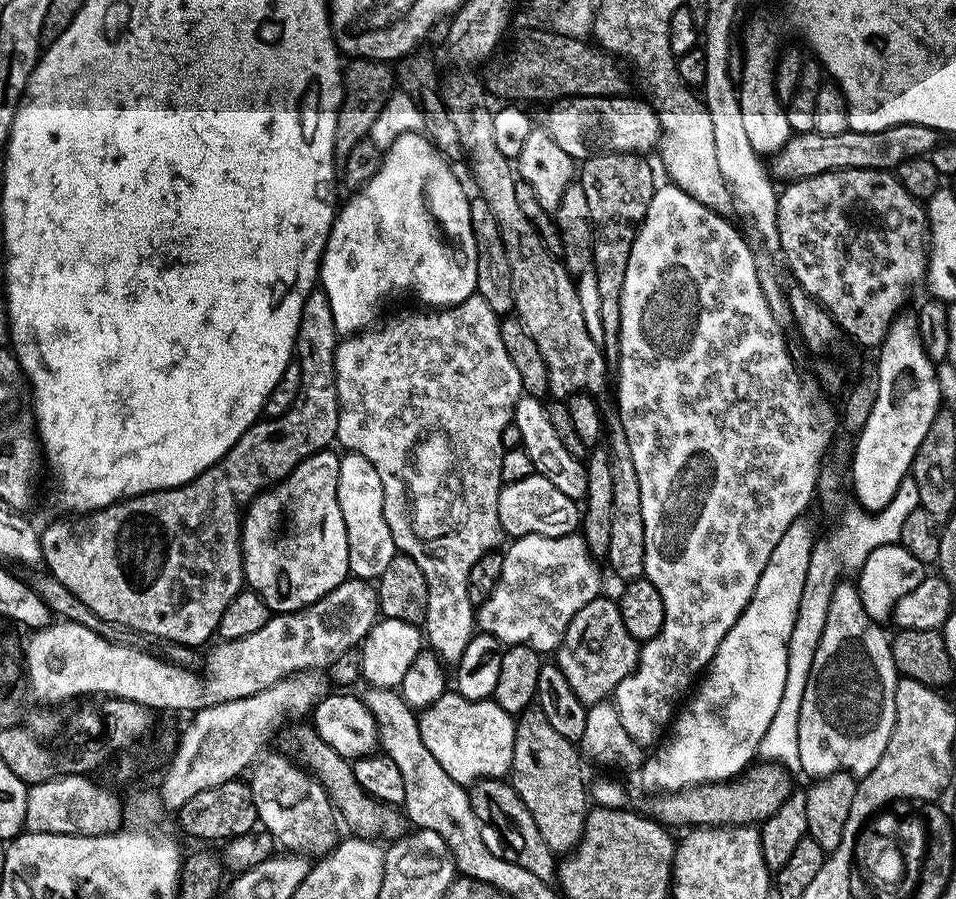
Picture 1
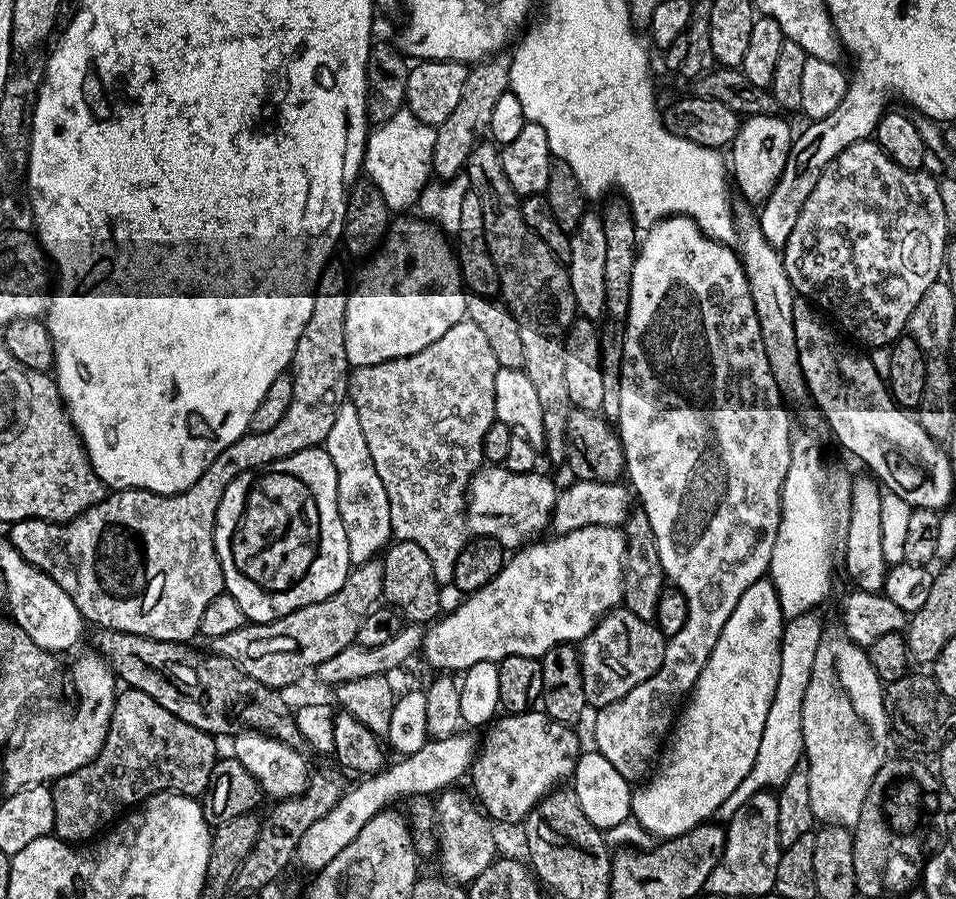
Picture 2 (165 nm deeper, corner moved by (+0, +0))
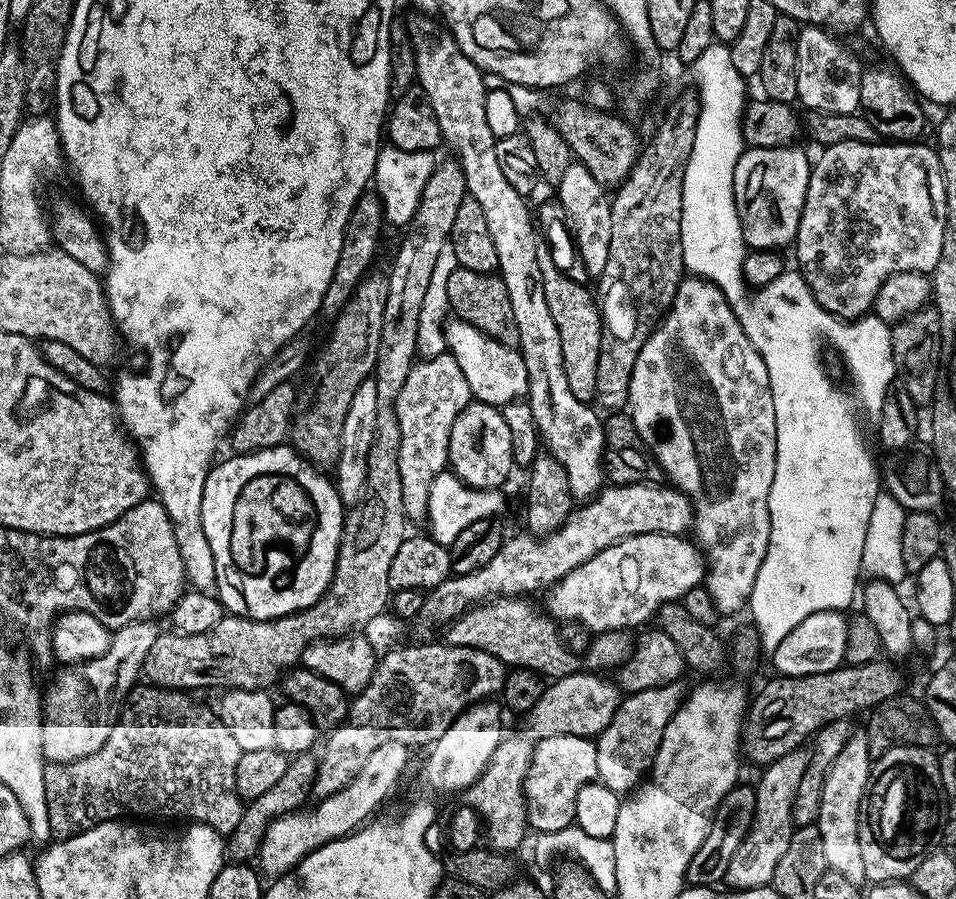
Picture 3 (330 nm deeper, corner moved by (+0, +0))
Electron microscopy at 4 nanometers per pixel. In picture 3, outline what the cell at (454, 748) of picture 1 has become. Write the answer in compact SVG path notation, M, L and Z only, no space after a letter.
M574 734L536 740L528 777L524 780L524 798L528 801L528 826L537 833L566 830L576 818L576 799L582 786L597 779L598 754L595 739Z

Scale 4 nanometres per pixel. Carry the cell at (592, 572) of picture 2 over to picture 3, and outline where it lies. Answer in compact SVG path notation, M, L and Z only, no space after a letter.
M661 532L627 536L617 544L606 546L594 558L582 562L570 574L566 574L559 584L547 589L548 605L546 611L557 622L572 621L581 623L590 633L622 632L639 629L648 619L659 613L663 604L683 601L685 594L692 588L701 587L706 576L706 560L699 547L683 535L671 536Z

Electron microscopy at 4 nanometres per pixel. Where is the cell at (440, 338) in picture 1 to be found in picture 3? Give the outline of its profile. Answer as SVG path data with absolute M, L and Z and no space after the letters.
M451 354L443 355L413 363L394 409L400 431L396 461L402 478L402 506L412 522L427 521L430 486L436 475L449 467L448 447L454 420L474 400L466 374L462 374L462 366L458 366Z

